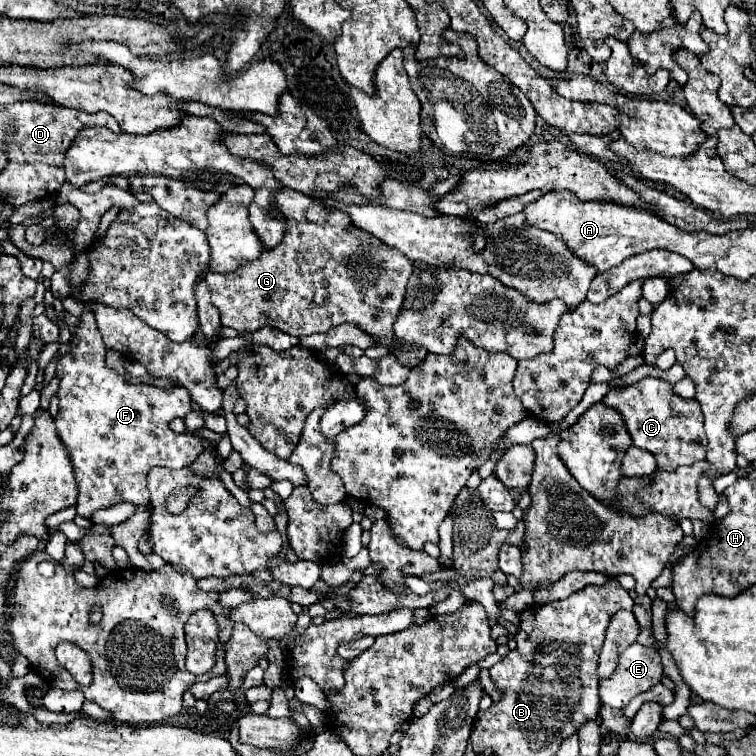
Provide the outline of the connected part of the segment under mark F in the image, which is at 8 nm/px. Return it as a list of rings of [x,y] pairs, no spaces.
[[[86,312],[80,320],[82,326],[74,332],[76,348],[70,354],[58,356],[56,360],[56,376],[60,378],[60,388],[58,388],[60,410],[54,422],[70,454],[74,474],[78,480],[76,510],[82,518],[90,520],[98,508],[108,508],[118,502],[146,504],[146,494],[148,494],[146,474],[152,466],[166,466],[166,468],[190,466],[204,448],[196,438],[188,434],[176,434],[168,428],[168,422],[172,418],[184,418],[192,410],[192,400],[188,390],[184,386],[164,390],[150,384],[126,382],[116,370],[106,366],[106,354],[104,354],[106,348],[102,336],[98,334],[94,318]]]

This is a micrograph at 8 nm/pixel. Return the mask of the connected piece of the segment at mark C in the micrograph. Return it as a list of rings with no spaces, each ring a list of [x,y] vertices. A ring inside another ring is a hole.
[[[646,376],[638,384],[614,388],[604,396],[604,404],[614,408],[632,438],[632,444],[648,450],[656,458],[656,470],[674,472],[678,466],[694,464],[706,456],[706,434],[704,434],[704,418],[696,398],[686,400],[674,394],[670,382],[654,376]]]

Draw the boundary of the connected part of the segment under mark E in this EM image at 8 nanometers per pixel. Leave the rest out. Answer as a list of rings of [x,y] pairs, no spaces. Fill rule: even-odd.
[[[632,644],[618,658],[616,670],[600,680],[600,702],[610,708],[624,708],[636,694],[662,682],[660,656],[650,646]]]

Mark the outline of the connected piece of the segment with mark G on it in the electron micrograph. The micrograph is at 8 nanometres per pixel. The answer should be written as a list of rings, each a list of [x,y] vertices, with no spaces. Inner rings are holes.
[[[280,186],[274,196],[274,206],[288,220],[286,234],[274,250],[266,250],[256,262],[246,262],[234,272],[204,274],[204,280],[212,294],[212,302],[220,310],[222,326],[230,326],[238,332],[272,326],[290,336],[302,338],[316,332],[328,332],[344,322],[354,322],[370,336],[374,336],[378,344],[388,346],[392,352],[392,324],[402,310],[406,282],[412,274],[414,264],[406,256],[402,256],[400,250],[394,250],[384,242],[378,242],[378,238],[374,238],[372,234],[356,228],[346,212],[330,210],[302,192]]]

